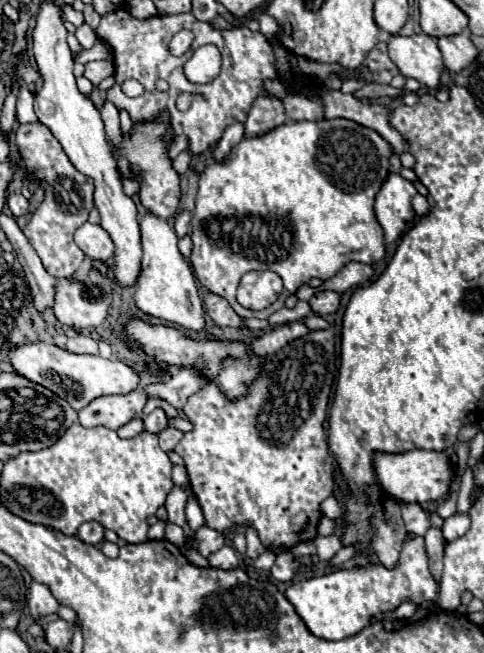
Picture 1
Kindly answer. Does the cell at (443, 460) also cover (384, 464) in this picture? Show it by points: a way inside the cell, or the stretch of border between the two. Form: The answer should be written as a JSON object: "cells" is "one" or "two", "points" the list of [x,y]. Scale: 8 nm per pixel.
{"cells":"one","points":[[414,458]]}

